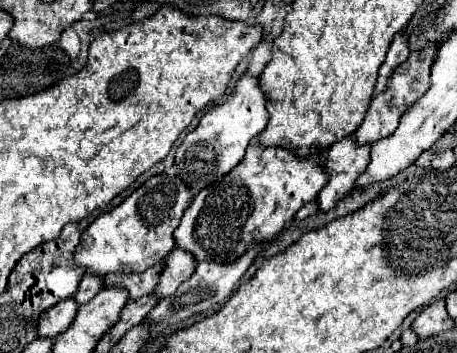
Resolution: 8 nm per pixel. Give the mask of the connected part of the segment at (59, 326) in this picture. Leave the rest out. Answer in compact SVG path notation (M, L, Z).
M65 299L61 303L57 303L57 307L51 307L49 311L45 311L45 315L41 315L41 323L39 323L39 337L57 337L59 333L63 333L75 319L79 309L79 303L75 299Z

